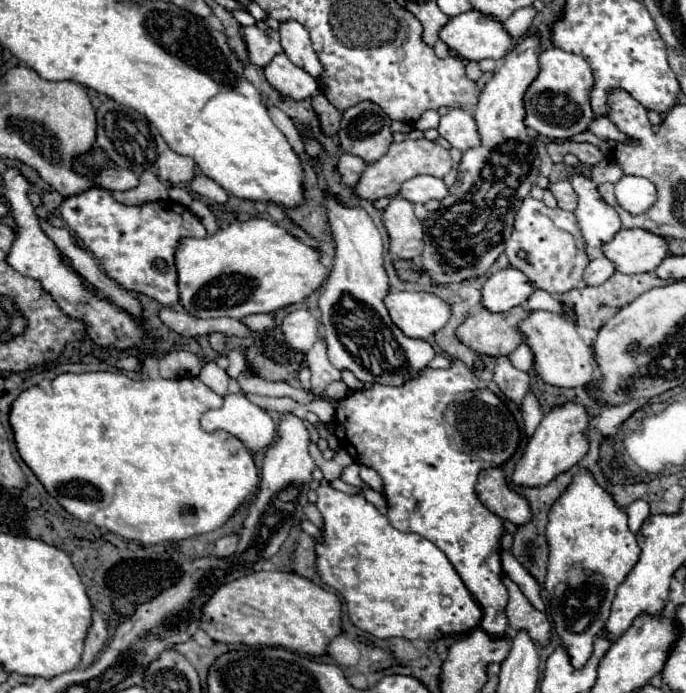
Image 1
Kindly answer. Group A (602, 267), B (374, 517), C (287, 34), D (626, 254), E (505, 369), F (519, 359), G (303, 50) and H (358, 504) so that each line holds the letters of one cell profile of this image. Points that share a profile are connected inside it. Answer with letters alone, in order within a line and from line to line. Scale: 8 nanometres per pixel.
A
B H
C G
D
E
F

